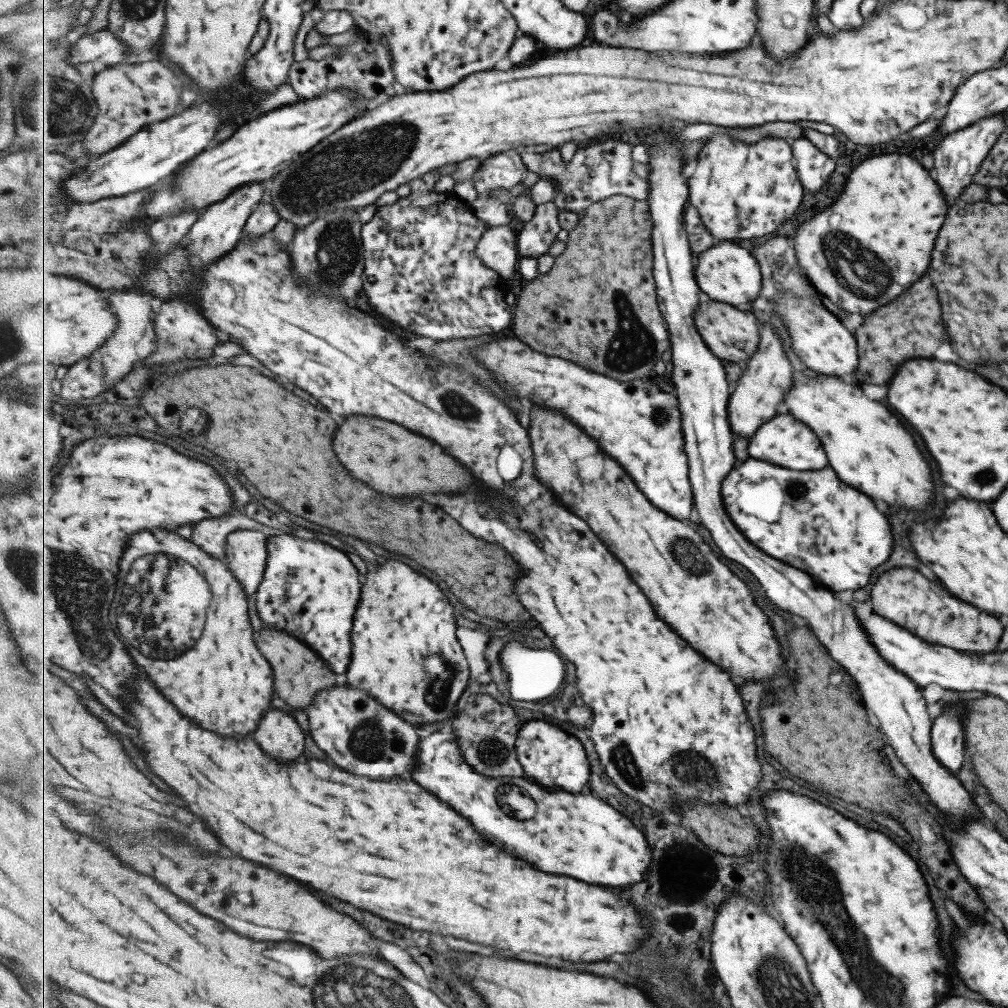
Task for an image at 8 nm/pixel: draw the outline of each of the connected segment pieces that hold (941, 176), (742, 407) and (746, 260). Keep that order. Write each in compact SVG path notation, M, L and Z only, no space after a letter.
M1003 112L981 118L957 132L943 137L939 142L932 147L933 154L933 168L932 172L935 174L935 184L939 186L945 204L953 205L961 196L966 186L973 183L973 174L977 172L979 164L983 162L985 154L989 152L995 139L1005 130L1005 120L1003 120Z
M764 324L764 327L761 328L760 348L758 348L757 351L755 351L755 354L753 354L753 357L751 357L751 359L748 360L748 367L744 370L741 378L738 379L737 387L732 392L732 398L729 399L729 422L733 424L733 432L735 432L735 434L739 434L739 436L745 436L745 438L753 436L753 434L755 434L755 432L757 432L757 430L759 430L759 428L761 428L761 426L765 424L765 422L769 422L769 420L771 420L773 416L777 416L777 406L779 406L779 404L781 404L781 402L785 400L785 394L787 394L787 390L789 390L789 388L791 388L791 384L793 384L794 367L791 360L789 360L789 356L787 356L787 352L785 352L783 342L781 342L781 337L779 337L775 333L775 329L778 329L779 332L779 328L773 328L771 324Z
M724 240L717 242L708 251L701 253L696 264L695 276L701 290L711 299L731 304L751 304L761 295L764 277L758 260L751 254L751 250L742 248L739 242Z

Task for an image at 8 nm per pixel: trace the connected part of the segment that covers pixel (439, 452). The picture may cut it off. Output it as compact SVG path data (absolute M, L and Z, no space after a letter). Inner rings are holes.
M349 416L345 418L345 424L337 430L337 436L333 440L334 451L340 457L340 461L349 469L353 477L371 484L379 492L391 494L391 496L409 496L409 494L425 494L425 492L461 492L463 486L465 490L475 492L475 478L471 472L447 456L441 446L435 442L407 430L405 426L391 422L391 420L381 420L375 416ZM341 432L347 438L345 446L353 448L339 448Z

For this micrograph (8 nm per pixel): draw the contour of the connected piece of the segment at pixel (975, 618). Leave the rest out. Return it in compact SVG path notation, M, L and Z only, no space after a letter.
M909 568L883 572L871 590L872 612L903 627L925 642L953 648L962 653L988 653L995 649L1003 632L998 616L961 601Z

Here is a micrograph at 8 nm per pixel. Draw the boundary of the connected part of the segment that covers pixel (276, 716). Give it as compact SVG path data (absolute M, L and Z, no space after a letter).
M272 708L255 732L255 740L277 760L293 760L305 750L305 732L291 714Z

